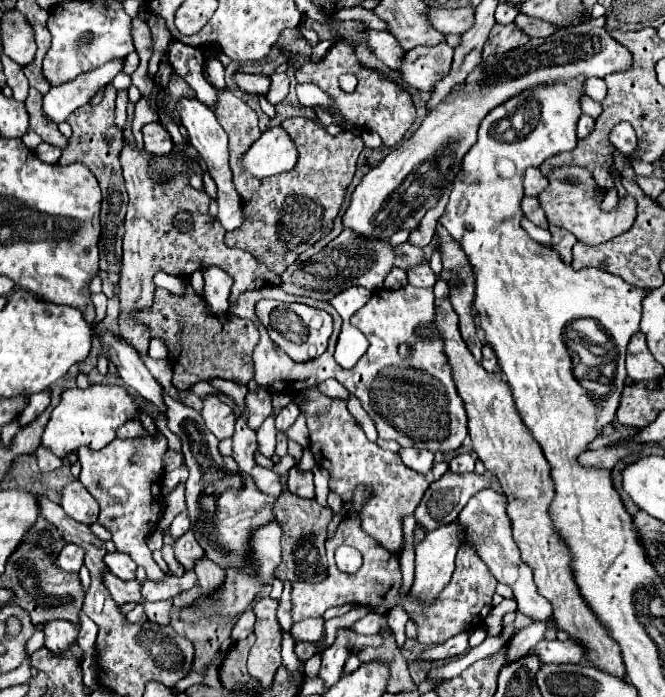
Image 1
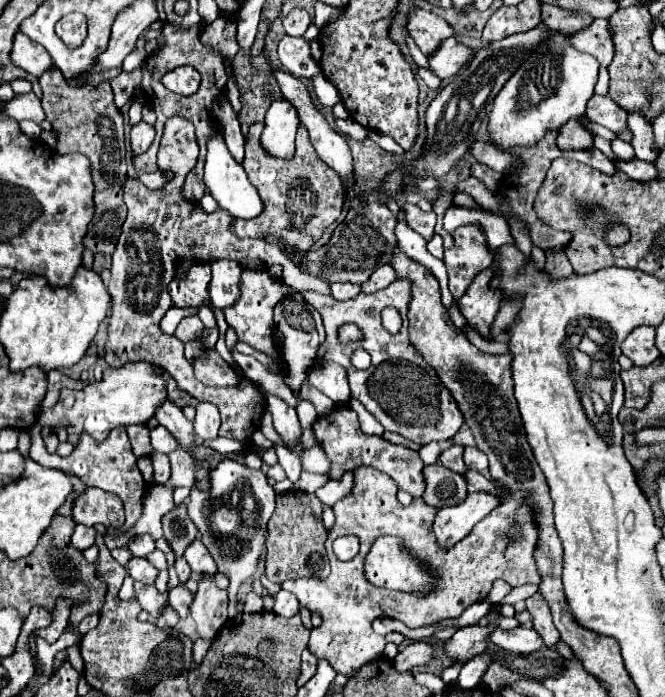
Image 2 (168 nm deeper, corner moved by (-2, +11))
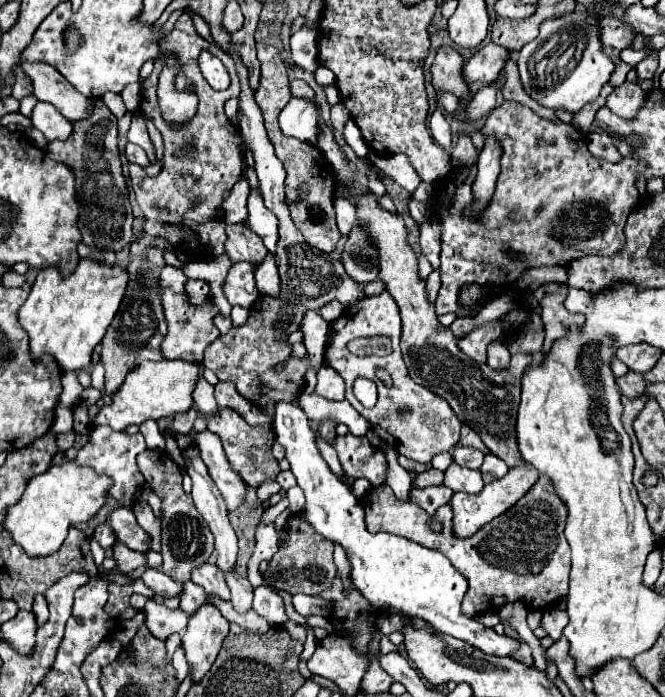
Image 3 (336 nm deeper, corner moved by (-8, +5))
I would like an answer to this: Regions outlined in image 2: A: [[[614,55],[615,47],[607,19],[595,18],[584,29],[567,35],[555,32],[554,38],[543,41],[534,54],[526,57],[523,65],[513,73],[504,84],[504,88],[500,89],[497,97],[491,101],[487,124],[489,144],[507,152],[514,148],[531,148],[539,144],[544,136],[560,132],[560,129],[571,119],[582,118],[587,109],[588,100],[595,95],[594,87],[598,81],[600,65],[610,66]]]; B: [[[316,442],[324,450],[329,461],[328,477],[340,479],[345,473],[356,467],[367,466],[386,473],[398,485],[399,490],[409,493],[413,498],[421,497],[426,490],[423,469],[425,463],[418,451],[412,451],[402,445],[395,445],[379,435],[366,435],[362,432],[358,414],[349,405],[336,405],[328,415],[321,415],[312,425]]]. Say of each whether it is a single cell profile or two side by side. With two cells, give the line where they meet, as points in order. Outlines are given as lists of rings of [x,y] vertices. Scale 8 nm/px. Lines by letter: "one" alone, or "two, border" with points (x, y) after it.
A: two, border (566, 35), (564, 37), (568, 43), (581, 52), (590, 54), (600, 64)
B: one

